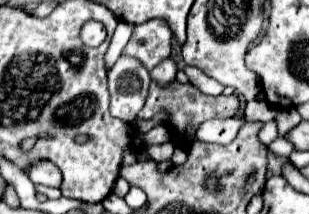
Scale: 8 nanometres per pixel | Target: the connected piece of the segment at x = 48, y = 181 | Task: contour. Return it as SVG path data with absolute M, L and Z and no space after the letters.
M36 160L36 162L32 162L32 164L26 168L26 174L28 174L28 178L30 178L34 184L44 184L44 186L58 188L60 182L62 182L60 170L58 170L50 160Z

